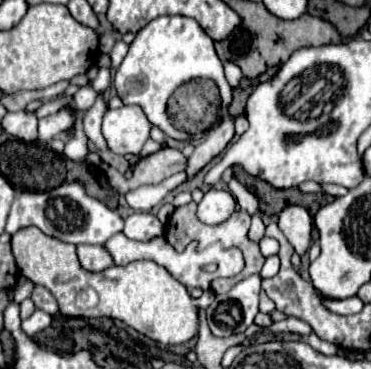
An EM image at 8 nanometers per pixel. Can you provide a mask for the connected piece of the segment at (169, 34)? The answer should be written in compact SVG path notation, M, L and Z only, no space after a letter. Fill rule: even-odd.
M159 16L141 28L129 46L129 52L115 72L113 84L117 88L123 104L139 104L153 126L159 126L169 138L179 140L179 136L189 136L175 128L167 116L169 96L177 86L193 78L211 78L219 86L221 97L220 115L228 113L231 102L231 86L223 76L223 64L215 54L213 40L203 32L203 28L187 16Z

